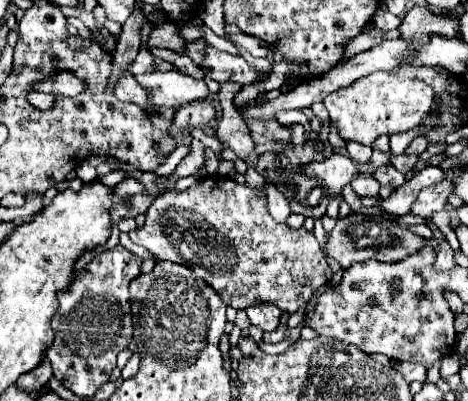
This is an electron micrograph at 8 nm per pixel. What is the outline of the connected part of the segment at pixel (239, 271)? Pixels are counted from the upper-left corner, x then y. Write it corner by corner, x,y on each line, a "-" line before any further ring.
211,179
205,183
197,181
183,193
167,191
159,195
151,203
145,217
145,225
129,233
133,243
143,245
159,259
193,269
195,275
213,287
223,303
233,309
247,309
255,303
269,303
277,305
285,313
295,313
307,307
311,295
333,277
333,271
329,269
313,233
307,233
305,229
291,229
287,223
277,223
267,211
265,193
247,185
231,183
225,179

